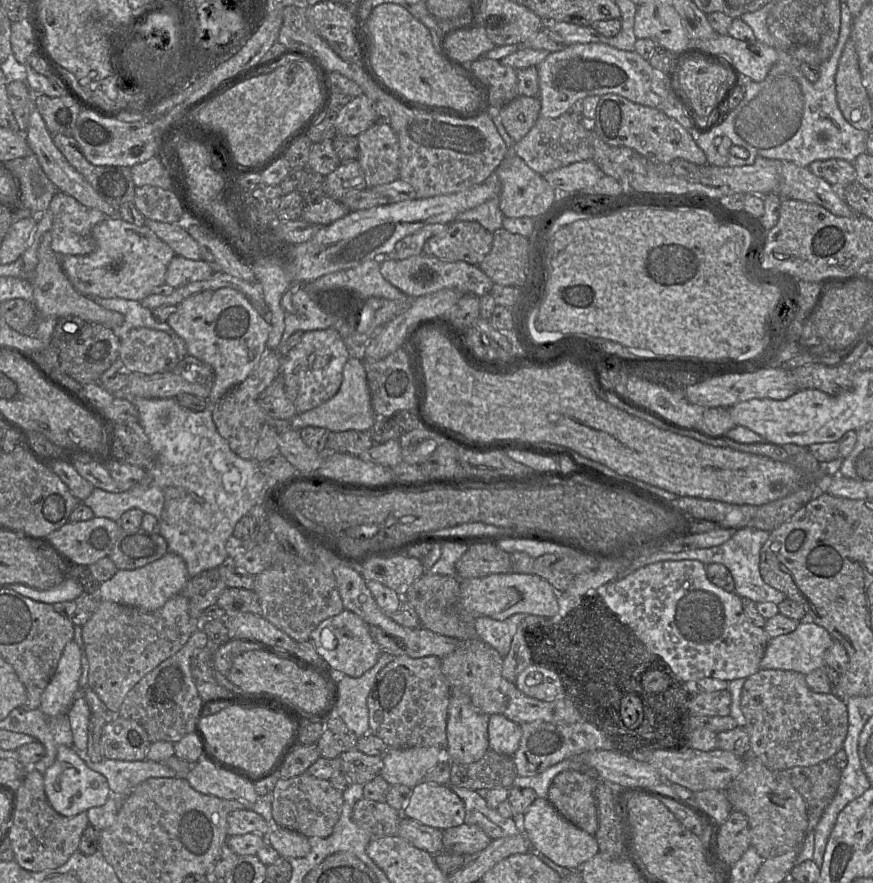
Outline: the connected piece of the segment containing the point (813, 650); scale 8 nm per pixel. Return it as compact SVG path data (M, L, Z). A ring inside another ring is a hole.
M800 621L790 633L770 638L760 669L789 670L807 675L823 667L824 653L834 639L813 621Z

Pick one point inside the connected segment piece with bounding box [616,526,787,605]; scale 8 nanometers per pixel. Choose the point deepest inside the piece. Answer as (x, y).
(740, 554)

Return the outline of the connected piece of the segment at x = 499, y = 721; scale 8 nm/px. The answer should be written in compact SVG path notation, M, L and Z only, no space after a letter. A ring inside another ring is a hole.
M500 714L489 715L489 749L498 754L513 756L519 748L521 736L521 724L517 724Z

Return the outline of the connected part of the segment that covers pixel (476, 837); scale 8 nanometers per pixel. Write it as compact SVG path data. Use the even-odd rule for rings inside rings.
M463 823L443 831L444 852L471 855L485 849L491 839L480 827Z

